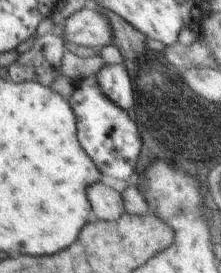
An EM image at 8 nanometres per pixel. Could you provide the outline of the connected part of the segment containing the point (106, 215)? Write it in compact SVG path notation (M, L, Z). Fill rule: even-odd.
M102 181L88 188L87 198L92 203L92 210L98 220L116 222L125 213L123 196Z

